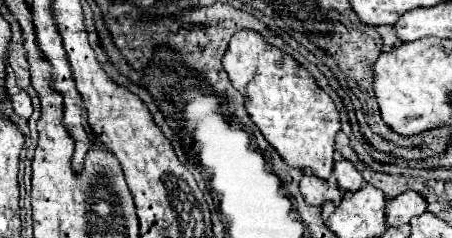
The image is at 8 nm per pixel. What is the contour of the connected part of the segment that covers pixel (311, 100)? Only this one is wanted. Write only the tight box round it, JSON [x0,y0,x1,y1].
[223,30,341,180]

